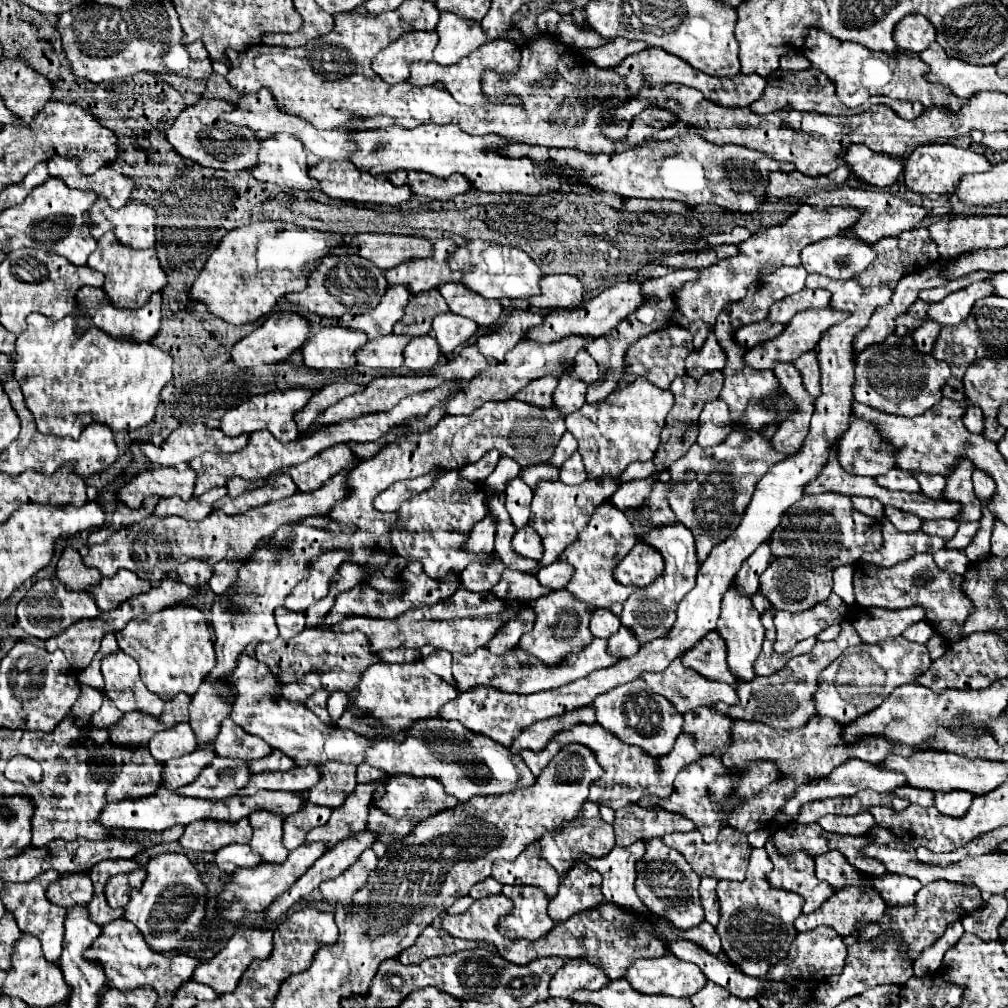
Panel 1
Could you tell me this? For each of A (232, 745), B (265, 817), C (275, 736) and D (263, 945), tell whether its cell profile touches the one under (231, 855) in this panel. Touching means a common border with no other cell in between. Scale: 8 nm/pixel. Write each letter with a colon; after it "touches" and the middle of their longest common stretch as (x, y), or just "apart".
A: apart
B: touches (255, 852)
C: apart
D: apart

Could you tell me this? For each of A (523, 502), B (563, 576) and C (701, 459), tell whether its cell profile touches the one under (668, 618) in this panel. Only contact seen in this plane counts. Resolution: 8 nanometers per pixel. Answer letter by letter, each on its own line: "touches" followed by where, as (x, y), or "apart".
A: apart
B: apart
C: touches (693, 537)

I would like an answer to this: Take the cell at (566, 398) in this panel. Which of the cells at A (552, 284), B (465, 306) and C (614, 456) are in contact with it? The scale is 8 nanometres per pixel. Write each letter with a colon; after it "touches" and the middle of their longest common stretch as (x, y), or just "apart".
A: apart
B: apart
C: touches (574, 410)

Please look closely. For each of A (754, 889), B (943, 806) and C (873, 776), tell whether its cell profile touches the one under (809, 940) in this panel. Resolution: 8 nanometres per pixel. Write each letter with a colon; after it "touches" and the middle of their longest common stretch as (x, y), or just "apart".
A: touches (786, 954)
B: apart
C: apart

